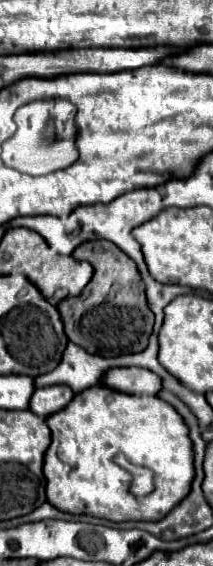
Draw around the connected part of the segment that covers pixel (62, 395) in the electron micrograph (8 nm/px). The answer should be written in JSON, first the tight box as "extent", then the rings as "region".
{"extent":[30,385,74,417],"region":[[[68,385],[42,387],[42,389],[36,389],[36,395],[32,395],[30,411],[34,411],[40,417],[50,417],[62,411],[72,401],[72,397],[74,397],[74,391]]]}

